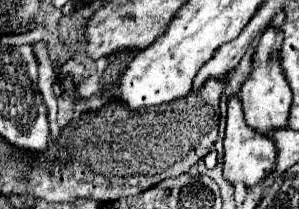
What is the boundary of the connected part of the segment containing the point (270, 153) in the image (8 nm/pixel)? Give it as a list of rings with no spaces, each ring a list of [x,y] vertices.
[[[229,96],[227,128],[225,128],[225,164],[223,164],[225,178],[231,180],[233,184],[243,182],[245,186],[255,186],[261,180],[265,180],[267,174],[273,172],[275,158],[277,158],[277,148],[271,136],[261,136],[259,132],[253,132],[253,128],[245,124],[241,100],[237,96]]]

